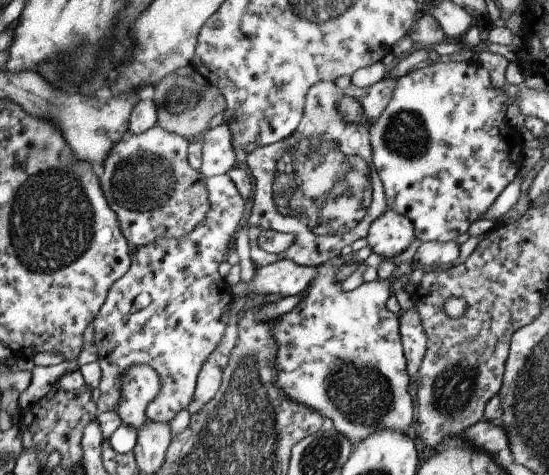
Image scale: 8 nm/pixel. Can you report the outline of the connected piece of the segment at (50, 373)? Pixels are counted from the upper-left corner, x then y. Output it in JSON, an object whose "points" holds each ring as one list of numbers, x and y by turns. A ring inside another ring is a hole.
{"points":[[63,362,56,365,49,366,36,366,32,367,31,378,29,380,29,386,19,393,17,400,18,406,23,409,27,409,32,404,39,402,51,387,55,385,57,380,63,375,65,370,59,370]]}

